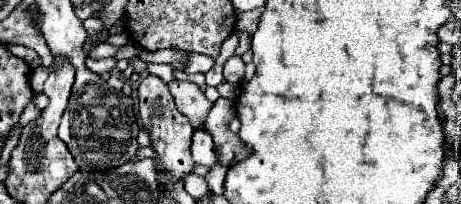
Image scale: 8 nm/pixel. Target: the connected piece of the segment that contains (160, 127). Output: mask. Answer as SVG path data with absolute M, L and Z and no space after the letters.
M149 74L139 84L139 118L141 126L145 126L151 132L151 144L155 146L161 166L169 172L167 180L181 180L187 172L193 170L193 158L189 152L191 146L191 134L193 126L187 122L185 114L179 114L179 108L175 106L175 100L171 98L169 86L155 74Z

